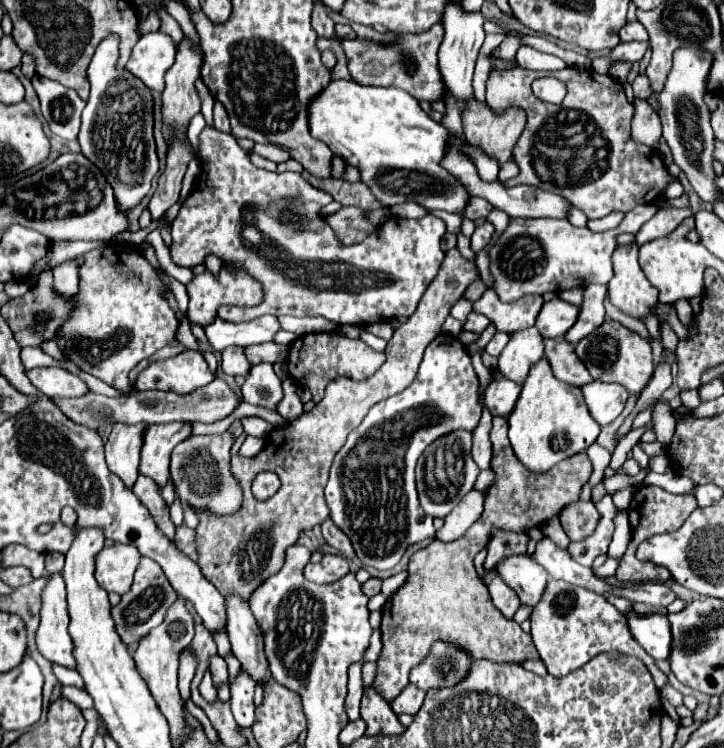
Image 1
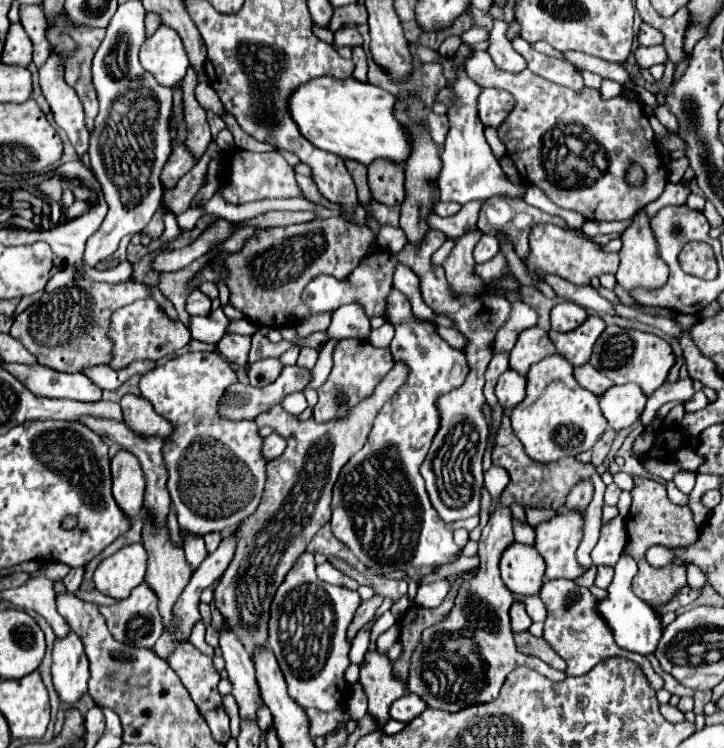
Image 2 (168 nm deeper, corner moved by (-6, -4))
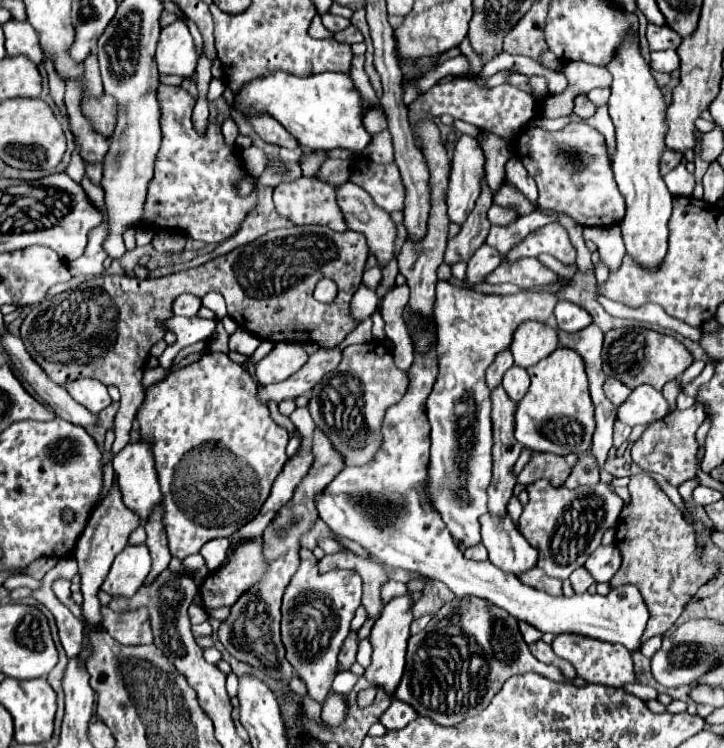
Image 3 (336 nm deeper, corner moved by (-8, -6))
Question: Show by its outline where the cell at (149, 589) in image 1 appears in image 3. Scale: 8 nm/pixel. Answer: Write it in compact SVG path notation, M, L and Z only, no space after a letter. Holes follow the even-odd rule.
M101 607L101 613L103 613L105 629L121 645L153 643L151 619L147 617L147 609L139 607L135 611L113 613L109 607Z

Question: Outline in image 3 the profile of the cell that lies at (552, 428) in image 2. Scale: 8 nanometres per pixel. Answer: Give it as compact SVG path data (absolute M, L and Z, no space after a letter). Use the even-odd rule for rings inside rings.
M559 347L547 359L541 359L527 371L531 375L531 387L529 393L517 405L515 413L517 441L527 449L555 455L585 453L591 447L595 417L583 359L573 349Z

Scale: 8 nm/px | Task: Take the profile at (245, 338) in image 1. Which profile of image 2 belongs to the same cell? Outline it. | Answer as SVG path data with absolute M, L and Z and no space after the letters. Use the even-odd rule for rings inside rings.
M215 309L215 311L213 311L211 315L207 315L207 317L191 317L191 319L189 319L191 339L217 345L219 339L223 337L225 329L227 329L227 323L229 323L229 319L225 317L223 309Z

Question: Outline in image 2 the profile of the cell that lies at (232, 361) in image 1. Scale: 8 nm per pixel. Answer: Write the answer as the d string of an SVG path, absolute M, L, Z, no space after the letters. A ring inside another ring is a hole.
M225 335L225 339L217 343L221 355L227 357L231 363L239 363L239 365L247 365L249 345L251 345L249 335Z

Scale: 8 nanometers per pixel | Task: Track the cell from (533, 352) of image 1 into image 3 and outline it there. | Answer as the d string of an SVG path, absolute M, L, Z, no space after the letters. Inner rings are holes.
M525 321L517 327L511 343L511 353L517 367L529 369L541 359L549 357L559 347L553 327L539 321Z

